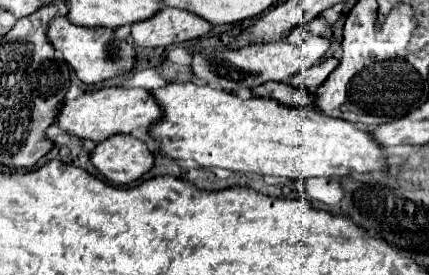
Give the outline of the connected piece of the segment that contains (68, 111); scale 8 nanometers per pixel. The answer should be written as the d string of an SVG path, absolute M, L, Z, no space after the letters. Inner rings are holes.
M104 87L100 91L86 91L82 93L78 99L70 101L64 99L58 115L56 115L56 123L58 127L62 127L62 131L80 137L80 139L90 139L94 143L114 135L114 133L130 133L138 127L148 129L148 125L152 125L158 119L160 107L154 101L154 97L150 95L150 91L146 89L124 89L124 87Z

